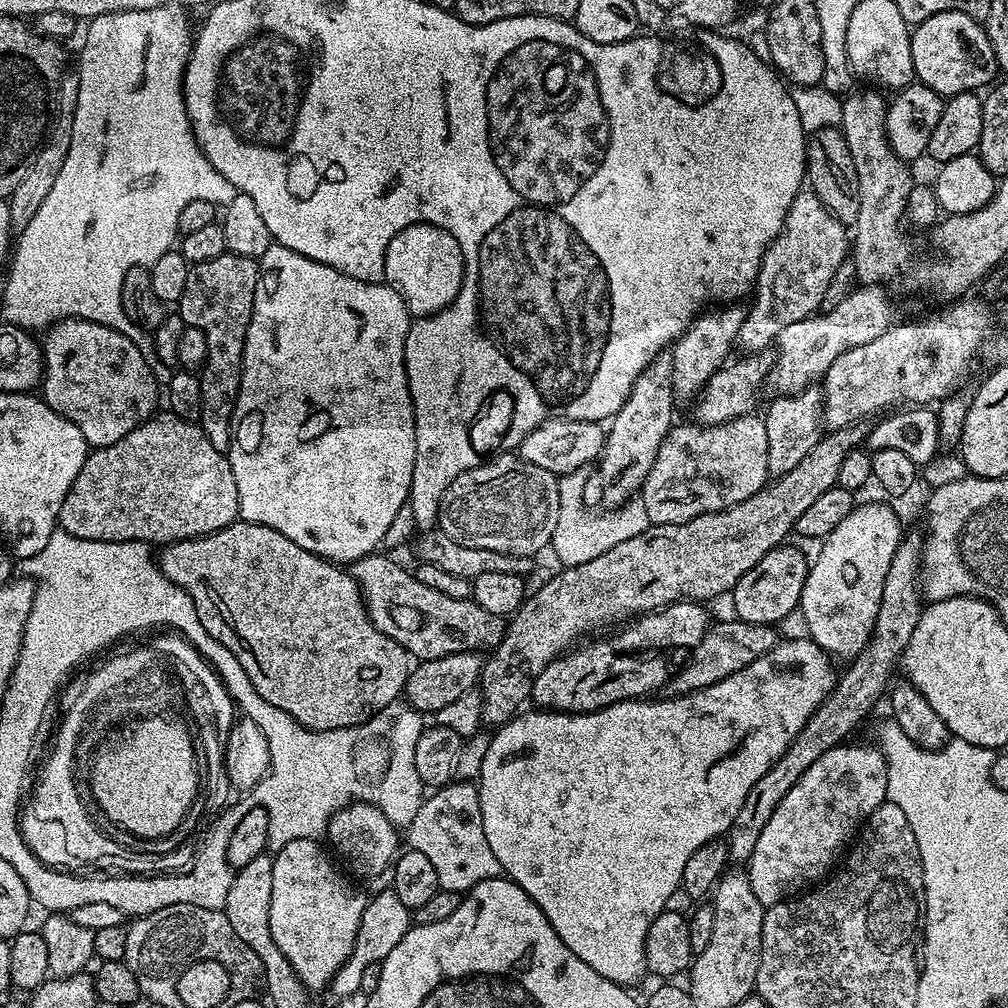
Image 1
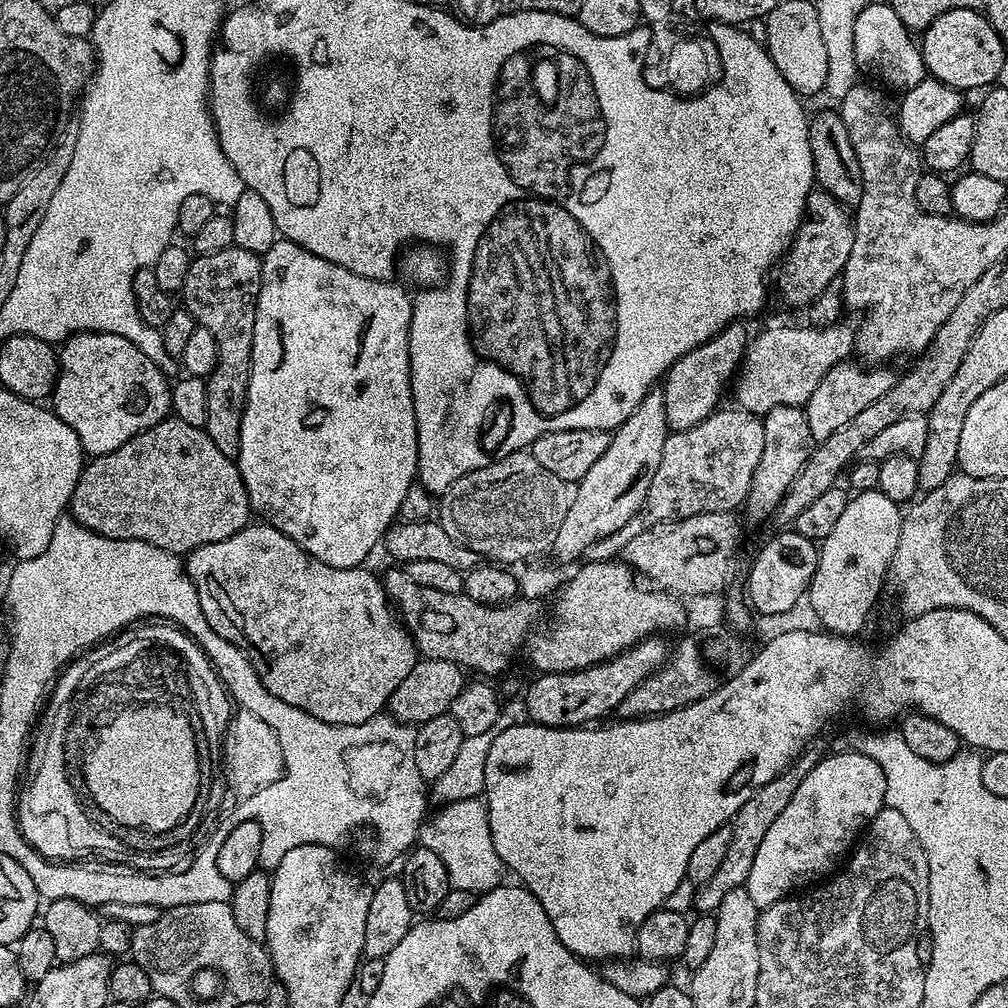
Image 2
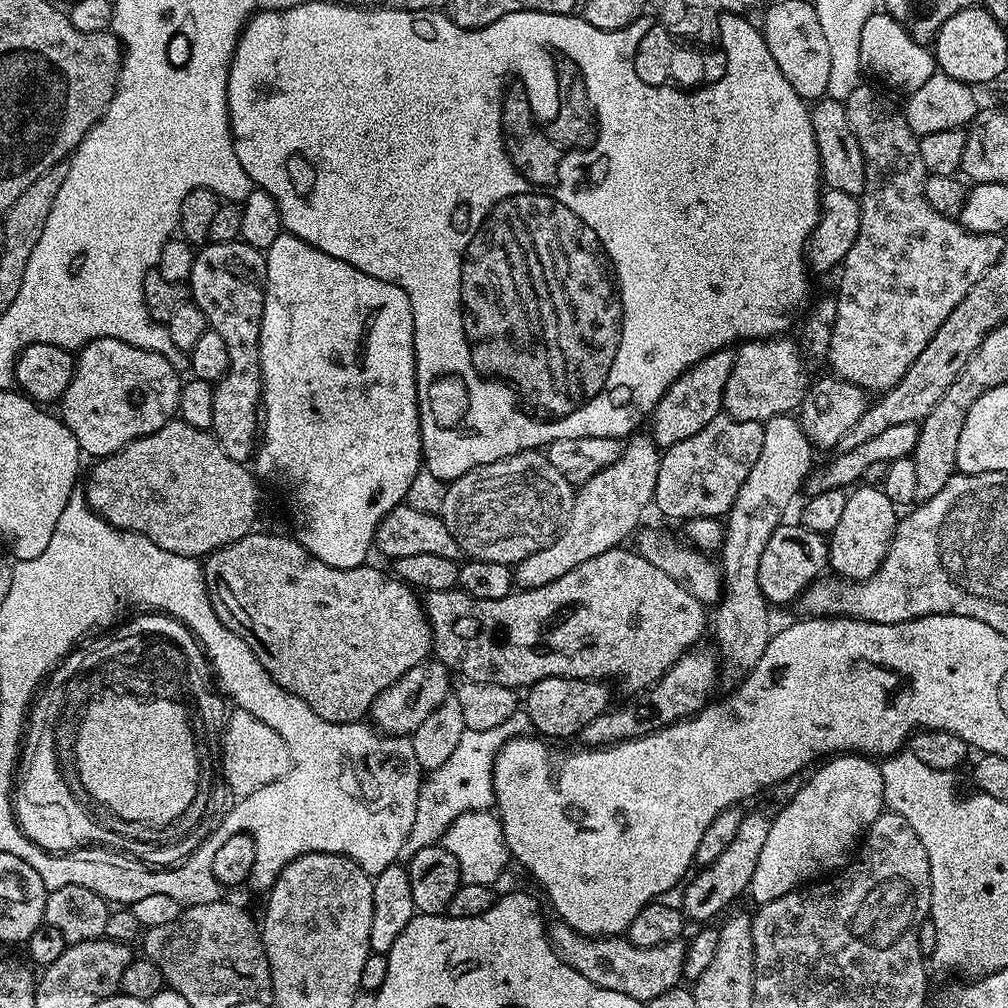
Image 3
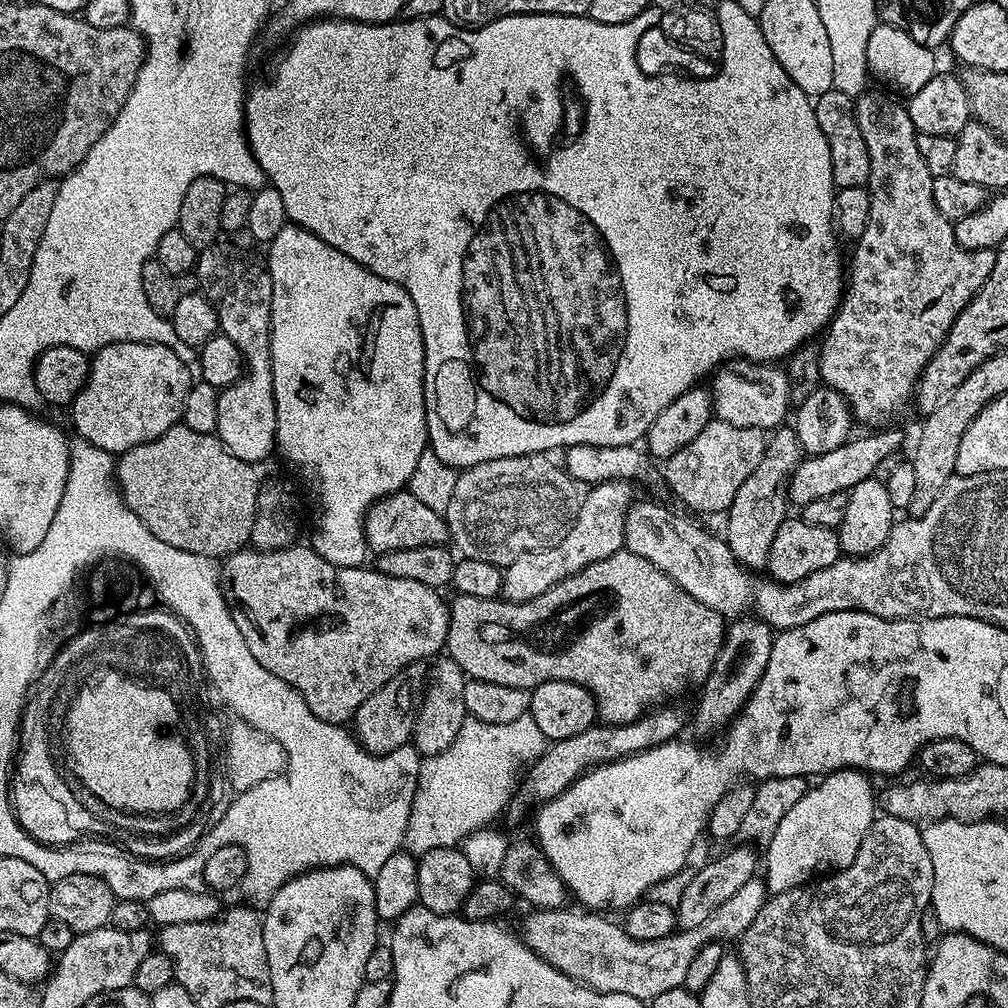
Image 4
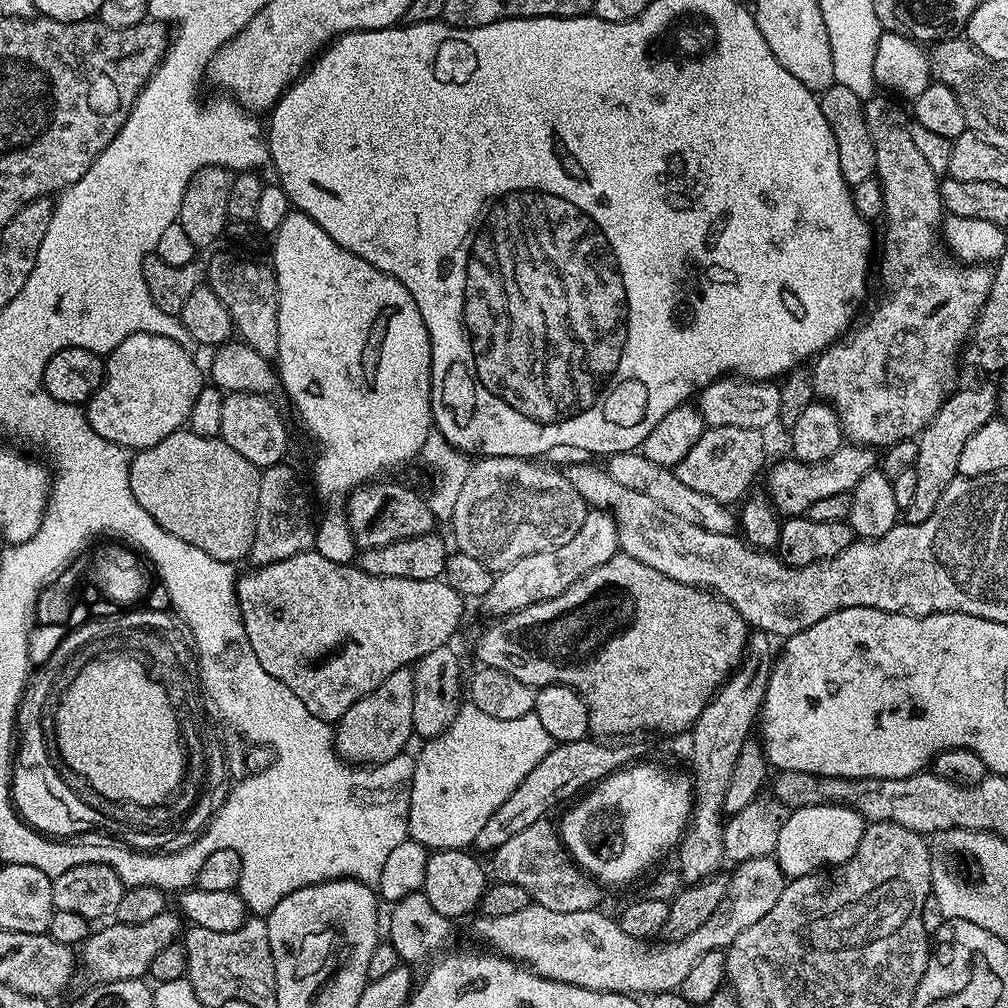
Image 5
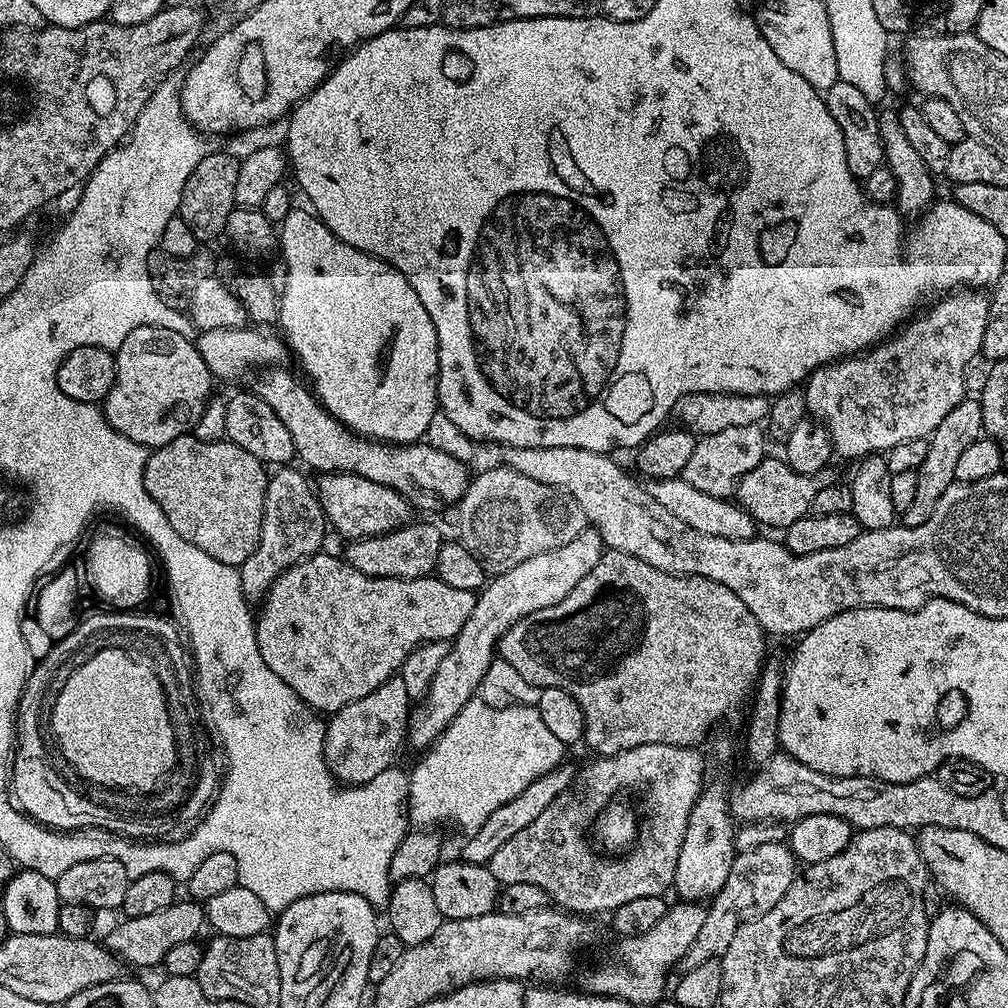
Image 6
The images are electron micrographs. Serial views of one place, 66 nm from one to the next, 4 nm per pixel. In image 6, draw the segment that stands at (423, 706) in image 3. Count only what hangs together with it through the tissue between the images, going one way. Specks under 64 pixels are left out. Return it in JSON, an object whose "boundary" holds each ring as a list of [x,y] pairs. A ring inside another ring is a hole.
{"boundary":[[[399,674],[391,676],[378,690],[370,690],[366,698],[358,698],[358,702],[331,713],[324,729],[324,761],[334,779],[344,786],[359,786],[393,767],[400,747],[406,744],[409,715],[406,682]]]}

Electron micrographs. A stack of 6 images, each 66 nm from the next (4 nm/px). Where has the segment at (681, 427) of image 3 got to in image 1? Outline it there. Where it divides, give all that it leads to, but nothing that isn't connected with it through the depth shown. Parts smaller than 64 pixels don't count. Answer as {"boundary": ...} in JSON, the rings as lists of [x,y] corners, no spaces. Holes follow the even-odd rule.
{"boundary":[[[728,302],[723,306],[709,307],[703,315],[689,324],[687,330],[676,341],[671,349],[671,354],[672,381],[677,401],[695,401],[704,388],[704,384],[710,382],[710,378],[714,378],[714,374],[719,368],[729,363],[730,357],[733,355],[733,353],[731,354],[732,347],[735,349],[740,339],[746,311],[745,305],[742,305],[743,303],[740,302]]]}

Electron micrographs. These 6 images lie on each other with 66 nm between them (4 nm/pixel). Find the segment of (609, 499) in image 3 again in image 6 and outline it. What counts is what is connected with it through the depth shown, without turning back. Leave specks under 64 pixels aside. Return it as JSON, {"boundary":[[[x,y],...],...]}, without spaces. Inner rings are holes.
{"boundary":[[[595,528],[584,529],[574,542],[566,546],[558,546],[558,550],[546,550],[546,554],[534,554],[534,558],[526,558],[526,562],[518,562],[514,570],[495,573],[480,589],[476,597],[476,605],[466,618],[466,626],[458,630],[455,640],[451,641],[446,658],[442,658],[437,673],[430,682],[424,699],[411,709],[408,717],[409,745],[427,750],[435,744],[436,739],[454,722],[456,715],[470,702],[478,692],[482,682],[482,674],[490,666],[497,655],[500,639],[510,626],[514,626],[522,618],[534,614],[534,610],[542,610],[546,606],[554,606],[554,602],[562,602],[594,566],[604,557],[606,549],[604,540]]]}

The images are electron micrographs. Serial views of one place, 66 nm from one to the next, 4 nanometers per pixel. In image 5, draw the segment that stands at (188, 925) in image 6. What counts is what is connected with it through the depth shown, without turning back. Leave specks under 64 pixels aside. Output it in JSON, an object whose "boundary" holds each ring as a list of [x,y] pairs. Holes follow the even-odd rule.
{"boundary":[[[166,910],[158,914],[158,918],[150,918],[150,922],[122,924],[108,922],[91,933],[79,949],[78,956],[82,968],[88,971],[93,985],[109,984],[119,980],[138,980],[149,975],[152,961],[162,950],[177,943],[182,936],[182,920],[175,911]]]}

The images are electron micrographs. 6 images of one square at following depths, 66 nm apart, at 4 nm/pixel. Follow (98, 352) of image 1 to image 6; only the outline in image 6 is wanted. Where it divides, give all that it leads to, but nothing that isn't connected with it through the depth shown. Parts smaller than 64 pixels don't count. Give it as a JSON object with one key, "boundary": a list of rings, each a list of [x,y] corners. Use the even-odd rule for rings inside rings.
{"boundary":[[[138,326],[124,336],[122,346],[115,349],[114,355],[114,386],[110,386],[110,394],[102,401],[108,425],[149,450],[166,446],[166,442],[174,442],[174,438],[179,436],[189,435],[198,418],[202,418],[202,410],[213,395],[214,385],[213,374],[195,343],[182,334],[174,334],[174,330],[162,330],[162,326]]]}

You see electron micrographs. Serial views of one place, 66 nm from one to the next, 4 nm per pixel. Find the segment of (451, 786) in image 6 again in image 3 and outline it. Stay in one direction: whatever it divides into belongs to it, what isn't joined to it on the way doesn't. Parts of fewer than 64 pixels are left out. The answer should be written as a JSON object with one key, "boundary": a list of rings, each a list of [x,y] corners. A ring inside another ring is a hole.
{"boundary":[[[517,710],[502,726],[489,732],[464,731],[462,742],[458,742],[454,754],[442,762],[442,766],[431,769],[429,778],[421,779],[418,794],[418,810],[414,810],[414,826],[406,834],[406,842],[400,851],[400,860],[406,862],[431,844],[439,845],[448,827],[467,812],[483,812],[494,804],[492,794],[492,771],[496,761],[496,751],[514,736],[523,736],[529,731],[527,711]]]}

